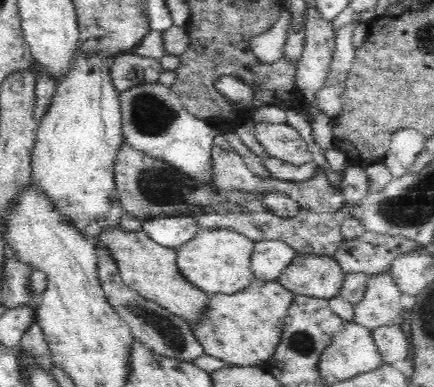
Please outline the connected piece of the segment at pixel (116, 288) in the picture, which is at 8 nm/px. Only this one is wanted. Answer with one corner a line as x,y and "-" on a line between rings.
96,246
96,267
98,274
99,287
104,293
105,300
108,301
116,314
131,329
131,334
134,339
151,350
152,353
160,357
175,358
182,362
190,362
204,356
204,347
199,339
195,336
195,332
190,324
184,322
182,318
168,312
159,304
146,300
140,296
135,290
126,286
121,278
121,271
117,266
115,256
113,256
112,249
108,246

